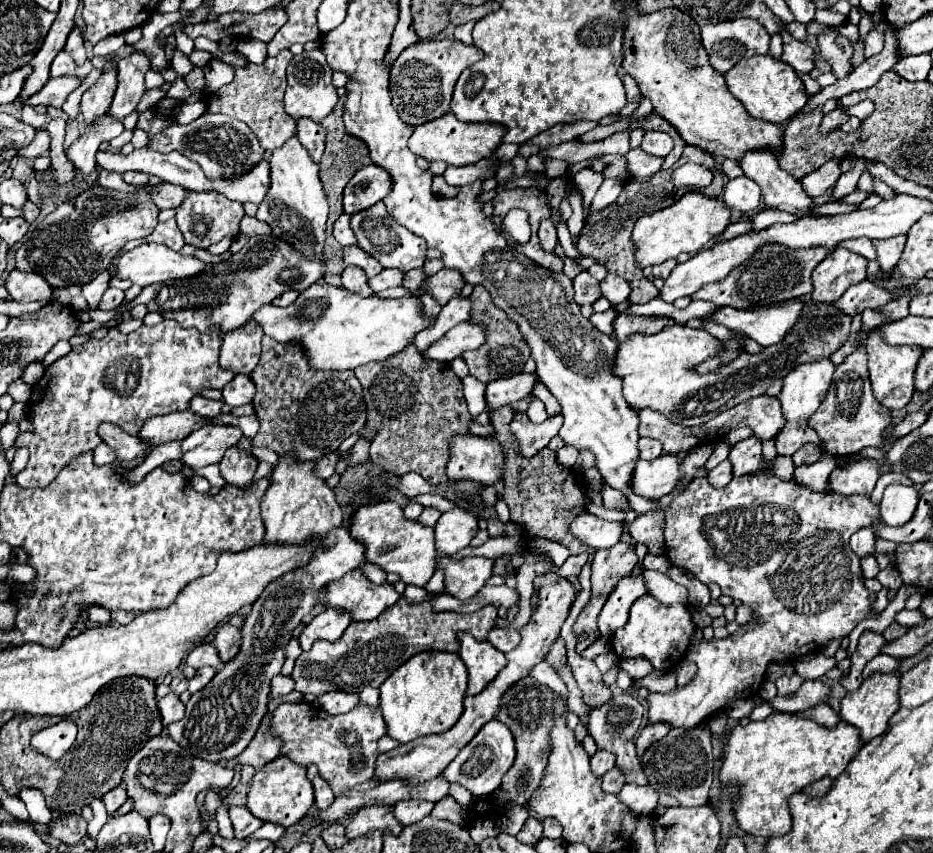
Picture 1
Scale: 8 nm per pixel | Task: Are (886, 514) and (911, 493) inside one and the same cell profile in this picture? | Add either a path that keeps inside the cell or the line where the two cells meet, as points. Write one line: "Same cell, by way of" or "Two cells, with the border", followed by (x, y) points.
Same cell, by way of (900, 508)

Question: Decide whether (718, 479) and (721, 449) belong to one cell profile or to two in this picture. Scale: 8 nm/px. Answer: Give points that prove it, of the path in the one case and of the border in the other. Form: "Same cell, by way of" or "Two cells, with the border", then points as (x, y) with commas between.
Two cells, with the border (708, 471), (711, 471), (711, 469), (714, 469), (719, 463), (722, 463), (723, 461), (725, 461), (725, 459), (729, 458)

